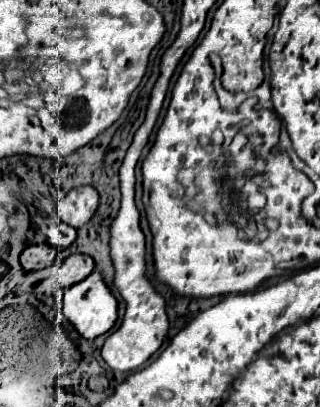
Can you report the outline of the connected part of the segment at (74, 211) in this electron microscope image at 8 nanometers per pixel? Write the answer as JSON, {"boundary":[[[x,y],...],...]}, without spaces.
{"boundary":[[[84,185],[84,187],[76,187],[72,189],[58,205],[58,213],[60,213],[60,219],[64,223],[68,223],[70,227],[74,229],[80,229],[82,225],[86,225],[92,215],[96,213],[100,205],[100,197],[98,197],[98,191],[90,185]]]}

